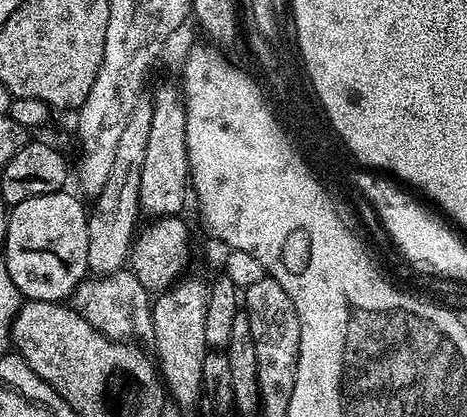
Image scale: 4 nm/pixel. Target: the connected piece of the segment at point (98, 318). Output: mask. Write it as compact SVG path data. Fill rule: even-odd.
M123 268L115 274L101 276L87 276L74 289L68 299L70 309L78 313L92 328L96 328L105 338L115 340L142 340L153 339L151 291L136 280L136 276L129 269Z

